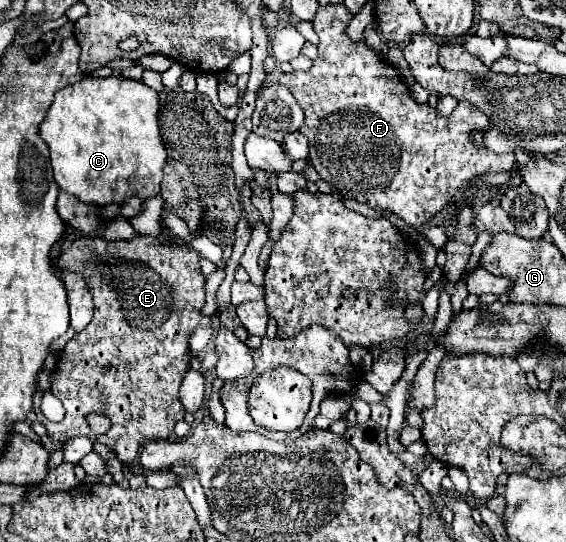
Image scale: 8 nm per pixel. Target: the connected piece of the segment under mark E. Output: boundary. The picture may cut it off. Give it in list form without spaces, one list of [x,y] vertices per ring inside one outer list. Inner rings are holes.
[[[88,235],[76,239],[76,245],[60,255],[58,267],[84,275],[86,285],[94,295],[94,317],[90,325],[82,333],[76,333],[74,339],[64,347],[58,371],[54,373],[54,385],[50,393],[62,401],[66,417],[60,423],[38,417],[38,421],[46,425],[52,439],[66,443],[84,435],[92,443],[98,441],[114,449],[122,463],[132,463],[146,441],[166,439],[174,431],[174,425],[184,419],[186,409],[180,403],[178,387],[190,369],[192,355],[188,341],[196,329],[210,325],[202,325],[200,311],[206,283],[200,275],[200,253],[190,249],[174,235],[172,241],[176,247],[166,247],[162,239],[146,235],[136,235],[130,241],[106,241],[100,235]],[[90,413],[102,413],[112,421],[108,433],[96,435],[90,431],[86,421]]]

